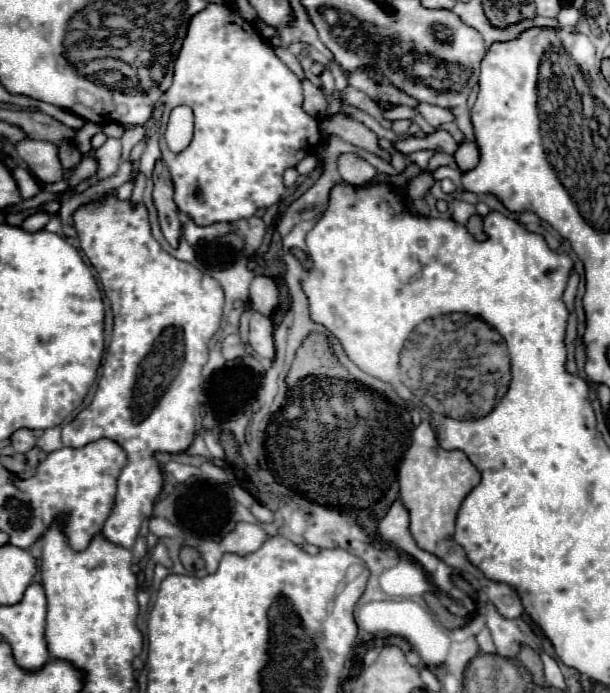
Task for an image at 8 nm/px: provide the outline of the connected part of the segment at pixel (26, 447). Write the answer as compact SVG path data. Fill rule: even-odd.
M17 430L13 436L11 436L11 446L15 448L17 454L27 454L33 446L35 446L35 436L31 430Z

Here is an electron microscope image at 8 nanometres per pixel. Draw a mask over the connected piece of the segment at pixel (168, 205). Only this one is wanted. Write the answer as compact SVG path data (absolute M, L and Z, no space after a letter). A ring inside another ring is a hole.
M159 162L159 166L155 166L153 182L155 182L153 200L155 200L157 212L159 212L161 230L163 230L165 238L167 238L167 242L169 242L173 248L177 248L179 238L181 238L181 220L179 220L177 204L175 204L175 200L173 200L173 190L175 190L175 188L173 188L169 170L165 168L163 162Z

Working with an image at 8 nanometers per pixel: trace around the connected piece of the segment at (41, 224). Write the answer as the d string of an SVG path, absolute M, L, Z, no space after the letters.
M37 212L37 214L27 216L27 218L23 220L21 228L23 228L23 230L27 230L27 232L39 232L39 230L43 230L43 228L45 228L47 220L49 220L49 214L47 214L47 212Z

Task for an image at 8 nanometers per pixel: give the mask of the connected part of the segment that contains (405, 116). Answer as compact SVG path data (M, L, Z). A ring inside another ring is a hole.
M395 106L393 110L383 110L383 116L389 120L413 120L415 110L409 106Z

